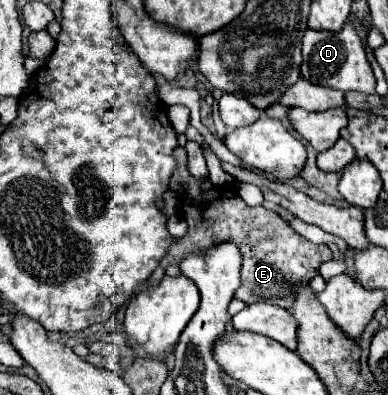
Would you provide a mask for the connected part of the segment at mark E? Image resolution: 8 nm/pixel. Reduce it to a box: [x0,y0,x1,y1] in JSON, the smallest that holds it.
[160,146,332,310]

